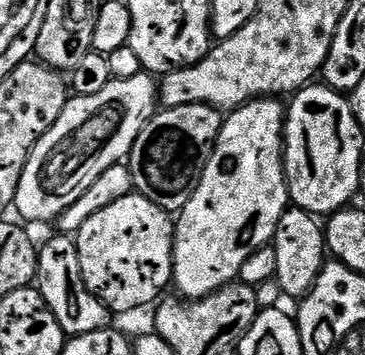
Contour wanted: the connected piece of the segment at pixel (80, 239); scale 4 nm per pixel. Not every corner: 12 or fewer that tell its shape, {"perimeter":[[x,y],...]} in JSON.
{"perimeter":[[140,194],[75,233],[110,313],[152,305],[173,278],[174,217]]}

